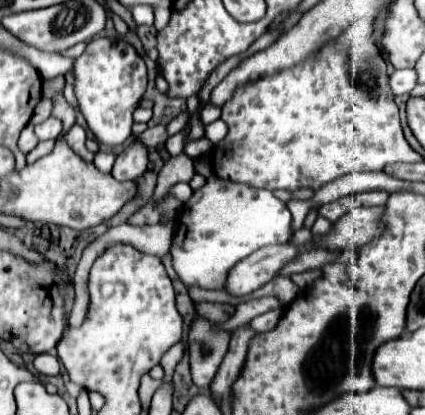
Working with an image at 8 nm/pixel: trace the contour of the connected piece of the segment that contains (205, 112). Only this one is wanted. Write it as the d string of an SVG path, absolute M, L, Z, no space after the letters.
M207 105L206 107L204 107L200 114L200 120L204 126L219 119L220 117L221 108L213 105Z

